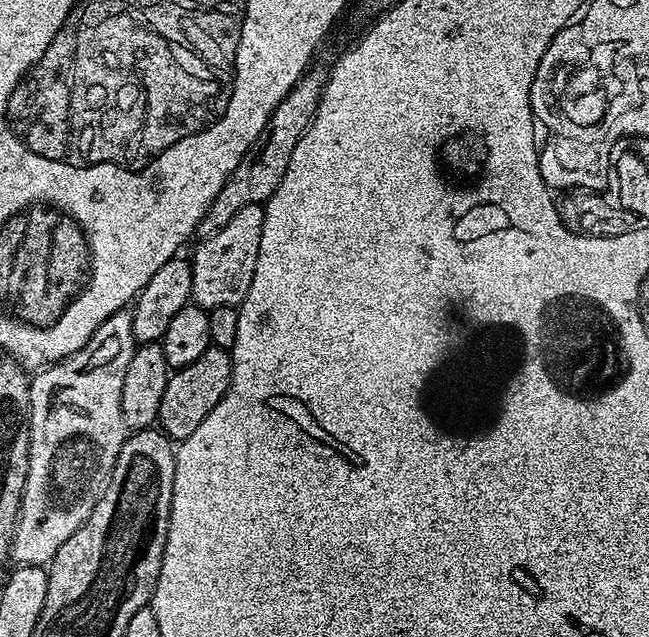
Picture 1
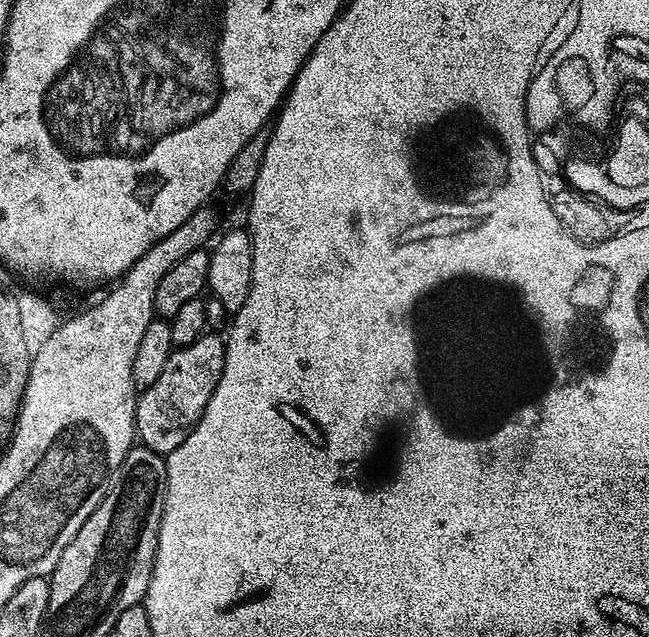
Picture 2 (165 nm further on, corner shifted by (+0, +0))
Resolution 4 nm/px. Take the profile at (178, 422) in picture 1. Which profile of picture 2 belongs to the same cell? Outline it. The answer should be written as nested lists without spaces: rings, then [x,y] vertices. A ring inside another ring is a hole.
[[[205,334],[194,342],[173,347],[154,386],[143,389],[136,398],[136,434],[143,447],[167,454],[182,446],[202,418],[218,386],[218,378],[222,378],[226,362],[225,343],[223,335]]]

